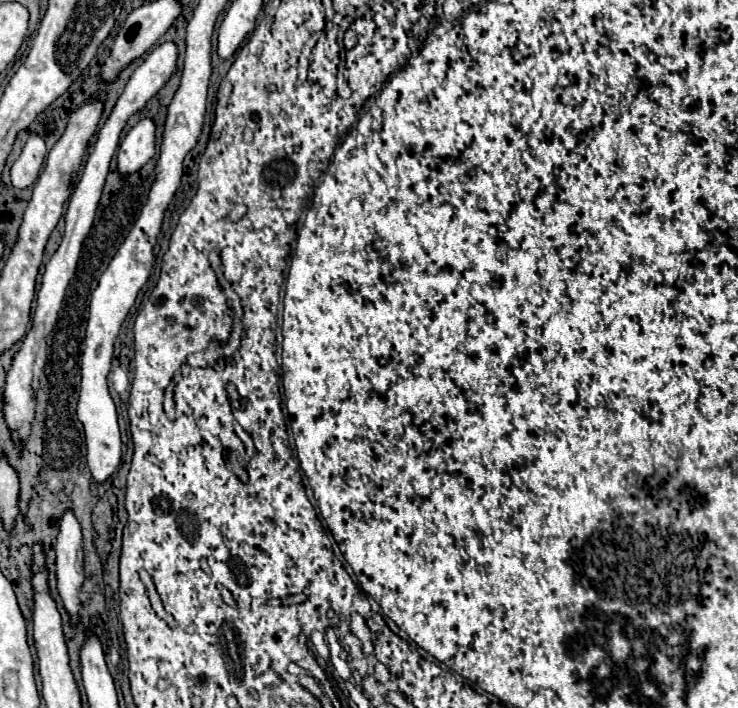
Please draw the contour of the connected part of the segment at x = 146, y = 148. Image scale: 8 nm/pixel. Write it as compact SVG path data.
M140 119L118 147L118 169L128 175L146 165L156 153L156 125L152 119Z

